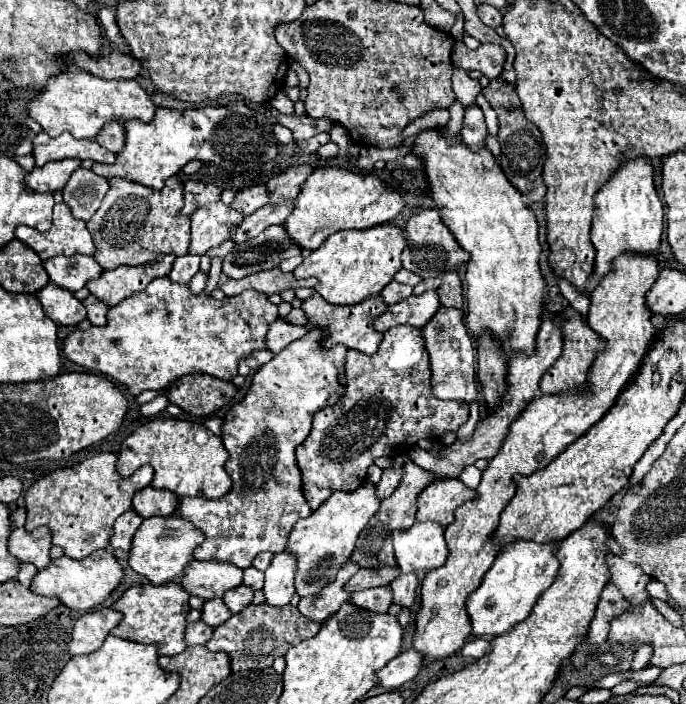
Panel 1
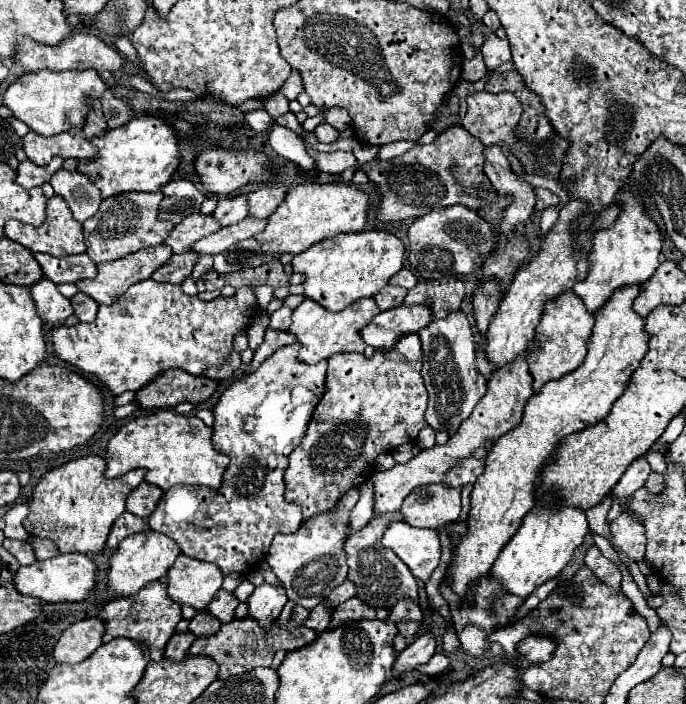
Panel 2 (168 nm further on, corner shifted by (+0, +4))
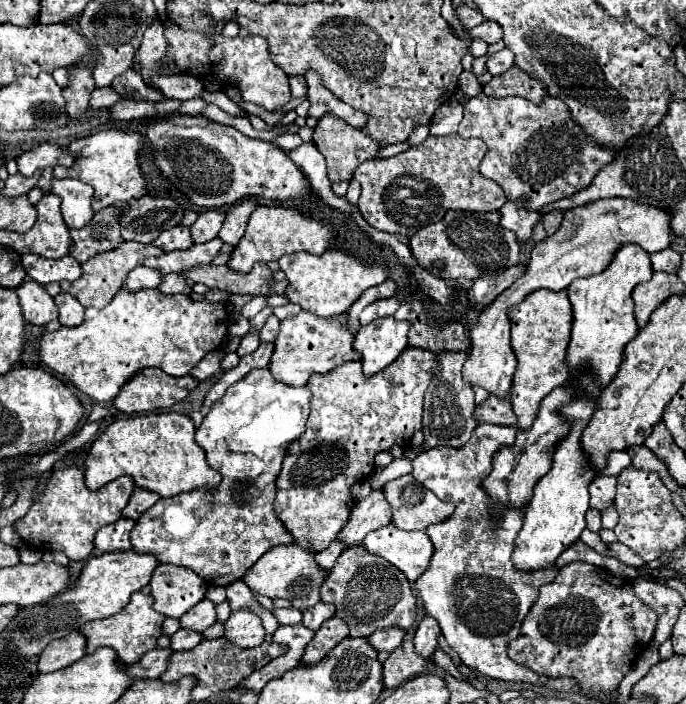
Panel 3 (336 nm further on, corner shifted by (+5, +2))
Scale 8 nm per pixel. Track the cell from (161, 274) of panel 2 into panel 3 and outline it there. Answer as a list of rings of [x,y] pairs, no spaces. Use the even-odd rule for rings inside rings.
[[[137,266],[129,272],[129,276],[125,278],[125,284],[123,284],[123,290],[129,290],[129,292],[139,292],[139,290],[145,290],[145,288],[157,288],[159,282],[161,282],[161,272],[153,270],[153,268],[145,268],[145,266]]]

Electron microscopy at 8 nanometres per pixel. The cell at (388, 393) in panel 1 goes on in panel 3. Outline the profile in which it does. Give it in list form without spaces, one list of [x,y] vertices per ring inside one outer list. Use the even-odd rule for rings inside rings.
[[[407,346],[399,358],[375,376],[363,376],[361,362],[347,362],[329,374],[313,374],[309,378],[311,388],[311,414],[307,420],[307,430],[301,438],[289,444],[283,460],[283,470],[277,478],[277,498],[275,516],[285,524],[285,528],[295,536],[297,544],[305,550],[321,552],[337,536],[337,532],[347,524],[351,508],[355,504],[351,496],[351,486],[371,476],[373,458],[381,450],[389,450],[393,444],[407,446],[411,436],[421,430],[423,416],[423,394],[433,380],[437,366],[437,356],[433,352],[421,352],[419,348]]]

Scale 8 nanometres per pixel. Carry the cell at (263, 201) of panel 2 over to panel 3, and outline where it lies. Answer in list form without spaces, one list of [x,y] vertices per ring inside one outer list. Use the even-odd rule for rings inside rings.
[[[245,198],[245,200],[233,204],[225,214],[225,222],[223,222],[223,228],[219,230],[217,238],[221,238],[225,244],[235,246],[241,240],[241,236],[245,234],[245,226],[247,226],[247,220],[249,220],[253,208],[257,208],[257,202],[253,198]]]

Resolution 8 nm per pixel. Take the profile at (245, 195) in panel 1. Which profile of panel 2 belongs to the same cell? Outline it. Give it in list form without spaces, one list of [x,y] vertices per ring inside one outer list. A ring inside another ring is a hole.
[[[238,194],[238,196],[230,196],[230,198],[220,198],[214,216],[222,222],[222,226],[230,226],[240,222],[244,216],[248,216],[248,202],[246,202],[246,194]]]

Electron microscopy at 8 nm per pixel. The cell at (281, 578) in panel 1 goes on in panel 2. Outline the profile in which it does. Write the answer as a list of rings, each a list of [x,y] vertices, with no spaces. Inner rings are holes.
[[[262,584],[248,598],[248,616],[256,618],[260,626],[270,628],[272,622],[280,616],[284,604],[288,602],[286,590],[282,584]]]

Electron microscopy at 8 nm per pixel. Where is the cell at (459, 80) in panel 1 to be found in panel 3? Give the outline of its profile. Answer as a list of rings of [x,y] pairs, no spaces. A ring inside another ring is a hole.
[[[479,94],[465,104],[459,134],[481,138],[487,144],[487,154],[479,166],[481,176],[497,182],[507,200],[525,200],[525,206],[533,210],[587,188],[597,172],[615,158],[615,150],[589,140],[589,134],[571,118],[565,102],[553,96],[535,106],[517,96],[491,98]],[[571,176],[575,176],[575,182]]]

